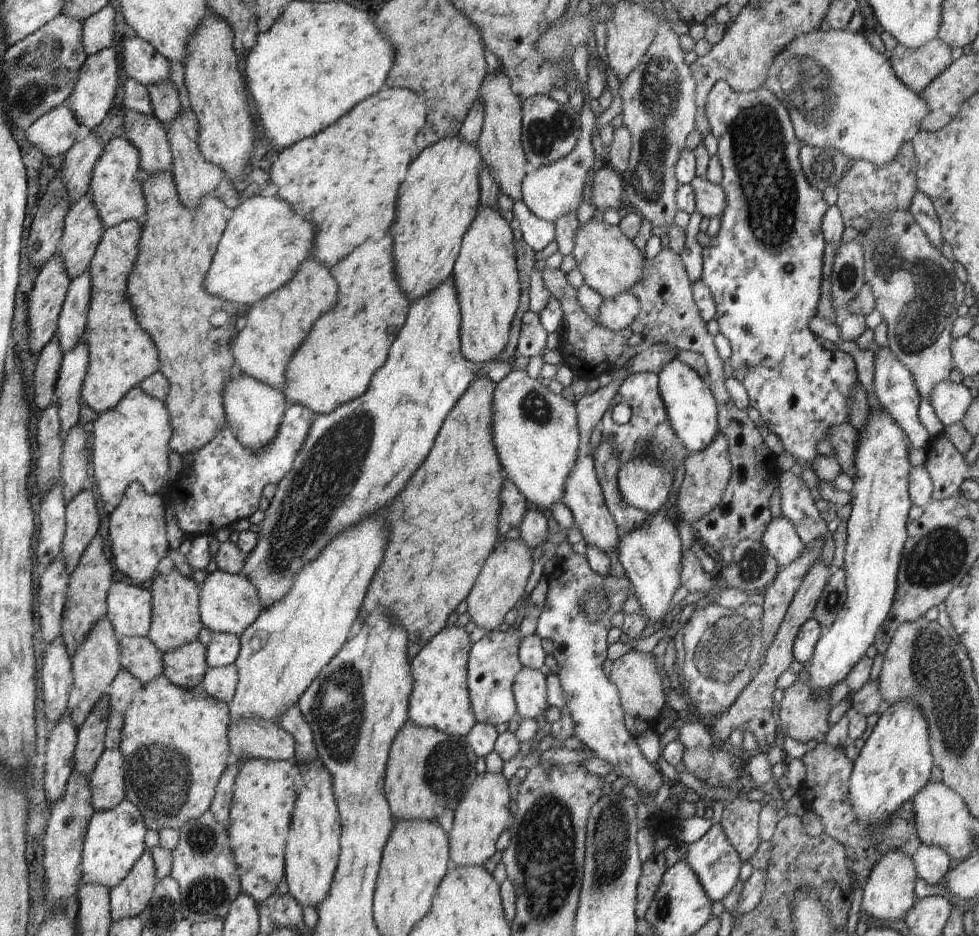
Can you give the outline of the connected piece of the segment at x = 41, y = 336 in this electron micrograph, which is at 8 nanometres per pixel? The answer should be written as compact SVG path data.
M58 255L52 256L48 262L40 268L38 276L36 276L35 283L29 298L29 307L27 315L28 330L28 346L32 354L40 354L42 349L54 339L57 331L57 320L65 301L65 296L69 291L71 278L66 274L63 266L62 257Z

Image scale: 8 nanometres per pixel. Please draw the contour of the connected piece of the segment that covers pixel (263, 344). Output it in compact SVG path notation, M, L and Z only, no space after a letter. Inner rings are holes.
M313 256L298 265L292 280L266 295L248 310L246 326L235 336L231 353L244 375L251 376L273 389L283 392L286 382L285 366L316 318L336 304L336 279L329 267Z

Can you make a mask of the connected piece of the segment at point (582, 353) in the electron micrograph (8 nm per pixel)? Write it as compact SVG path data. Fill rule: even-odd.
M546 266L542 275L546 288L554 298L558 299L563 310L563 320L566 324L561 334L559 351L562 353L565 364L571 368L575 376L588 380L598 378L603 372L614 370L615 362L623 350L628 348L628 339L633 332L629 328L611 331L602 325L597 325L595 320L583 311L582 305L578 302L577 290L566 282L566 274L564 276L560 269L551 269Z

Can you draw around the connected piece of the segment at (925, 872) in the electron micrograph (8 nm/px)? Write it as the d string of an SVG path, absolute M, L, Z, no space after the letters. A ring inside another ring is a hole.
M922 843L911 859L914 861L917 876L929 885L940 884L943 874L950 868L949 854L938 845Z

